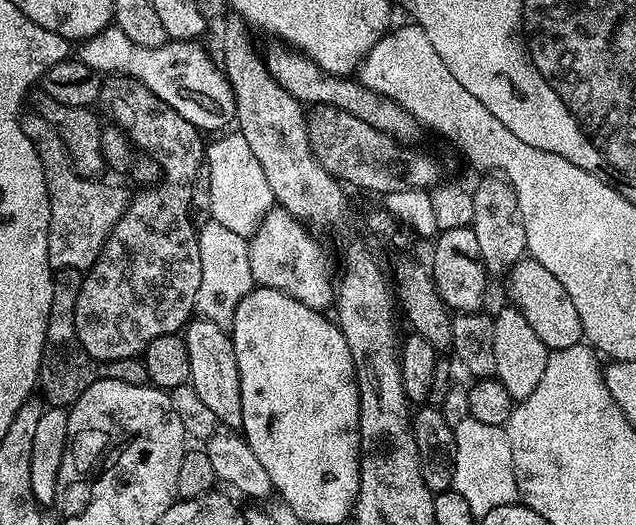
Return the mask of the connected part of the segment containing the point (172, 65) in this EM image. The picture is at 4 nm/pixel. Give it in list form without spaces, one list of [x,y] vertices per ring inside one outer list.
[[[109,26],[79,45],[78,59],[101,74],[140,80],[151,92],[158,94],[166,106],[178,110],[178,114],[199,128],[201,133],[216,134],[235,121],[236,99],[221,65],[208,57],[202,45],[195,40],[169,39],[167,44],[157,48],[143,48],[130,42],[120,28]]]

